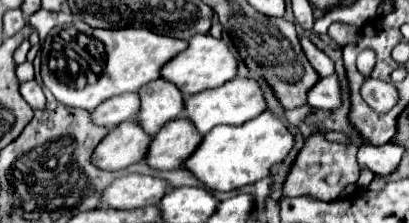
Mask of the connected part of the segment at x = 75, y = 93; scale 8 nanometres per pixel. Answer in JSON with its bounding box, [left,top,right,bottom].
[40,22,186,112]

